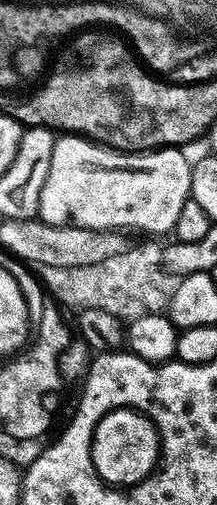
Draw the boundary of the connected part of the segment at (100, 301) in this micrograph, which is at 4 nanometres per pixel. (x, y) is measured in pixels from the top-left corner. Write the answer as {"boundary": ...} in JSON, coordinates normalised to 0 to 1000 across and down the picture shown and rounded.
{"boundary":[[[608,489],[415,527],[258,529],[189,523],[175,545],[184,560],[235,588],[244,582],[240,590],[281,608],[313,606],[373,616],[475,612],[576,638],[751,620],[834,556],[834,549],[783,545],[742,529],[682,531],[677,503]]]}

